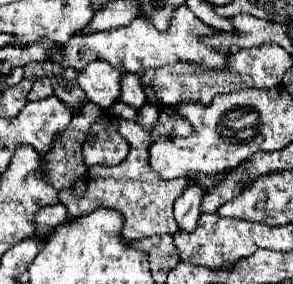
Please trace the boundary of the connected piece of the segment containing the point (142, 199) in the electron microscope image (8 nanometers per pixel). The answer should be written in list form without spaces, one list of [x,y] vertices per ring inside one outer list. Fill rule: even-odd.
[[[124,119],[124,129],[120,129],[120,131],[124,133],[126,139],[130,135],[130,153],[128,153],[126,161],[122,161],[118,167],[94,165],[92,169],[88,169],[84,195],[76,195],[70,189],[58,191],[58,199],[66,207],[68,219],[78,219],[78,217],[90,215],[92,211],[96,211],[100,207],[112,207],[112,209],[120,211],[122,217],[124,217],[122,237],[126,241],[136,241],[136,239],[152,237],[156,233],[170,233],[170,235],[174,235],[178,231],[178,227],[176,227],[174,217],[172,217],[172,205],[174,205],[176,197],[186,189],[186,185],[188,183],[198,183],[202,193],[210,193],[218,181],[226,179],[230,175],[230,171],[226,169],[222,173],[212,173],[212,175],[188,173],[186,177],[164,181],[150,167],[150,161],[148,161],[150,131],[144,129],[142,125],[136,125],[134,121],[126,121],[126,119]]]

